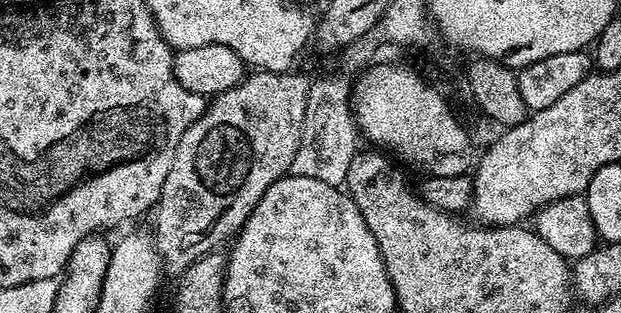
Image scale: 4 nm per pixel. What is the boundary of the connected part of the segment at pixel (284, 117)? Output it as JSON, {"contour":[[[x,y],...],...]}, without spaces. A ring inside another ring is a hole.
{"contour":[[[299,70],[291,72],[253,71],[251,74],[245,75],[244,80],[238,82],[238,86],[218,94],[205,107],[204,113],[198,118],[198,122],[191,124],[186,130],[186,134],[182,134],[182,142],[178,142],[178,150],[174,154],[174,166],[170,166],[170,174],[166,174],[166,182],[160,191],[160,198],[154,205],[154,213],[156,212],[154,239],[165,273],[173,272],[173,274],[179,274],[183,272],[184,269],[192,265],[198,258],[202,258],[207,252],[217,251],[224,239],[227,241],[229,238],[235,237],[236,233],[244,227],[245,220],[254,210],[256,203],[262,198],[262,194],[266,194],[266,190],[274,181],[281,180],[284,176],[289,175],[294,162],[294,154],[298,154],[298,146],[300,145],[300,135],[302,134],[304,115],[306,114],[306,102],[308,101],[309,83],[309,77],[304,77]]]}

